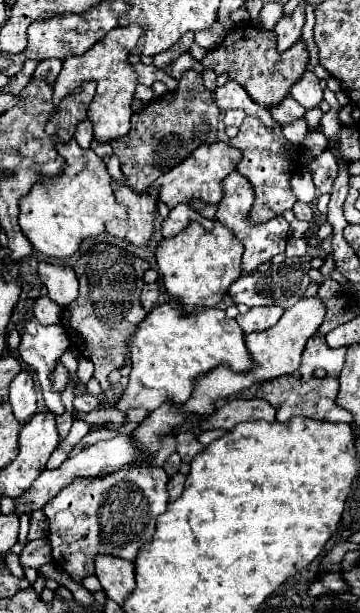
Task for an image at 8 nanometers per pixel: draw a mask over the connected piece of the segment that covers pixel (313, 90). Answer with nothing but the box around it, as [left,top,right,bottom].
[291,71,323,109]

